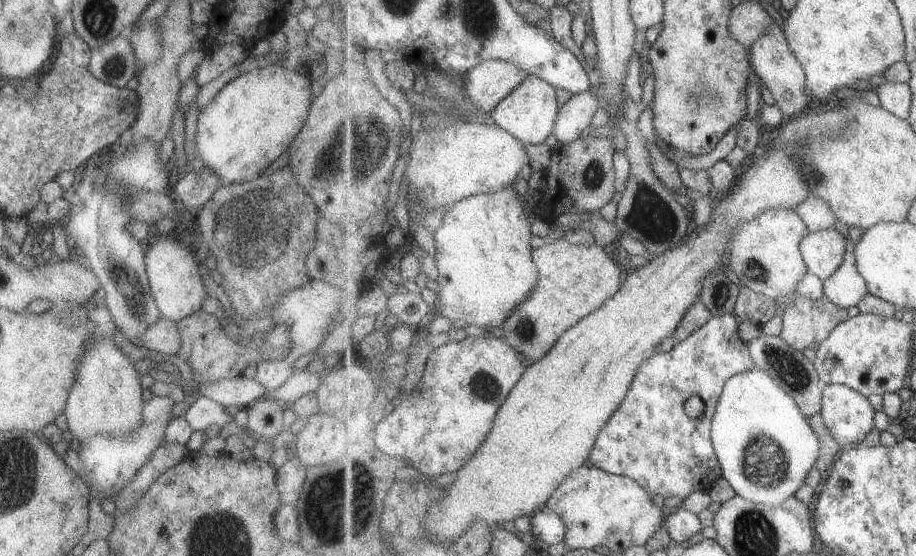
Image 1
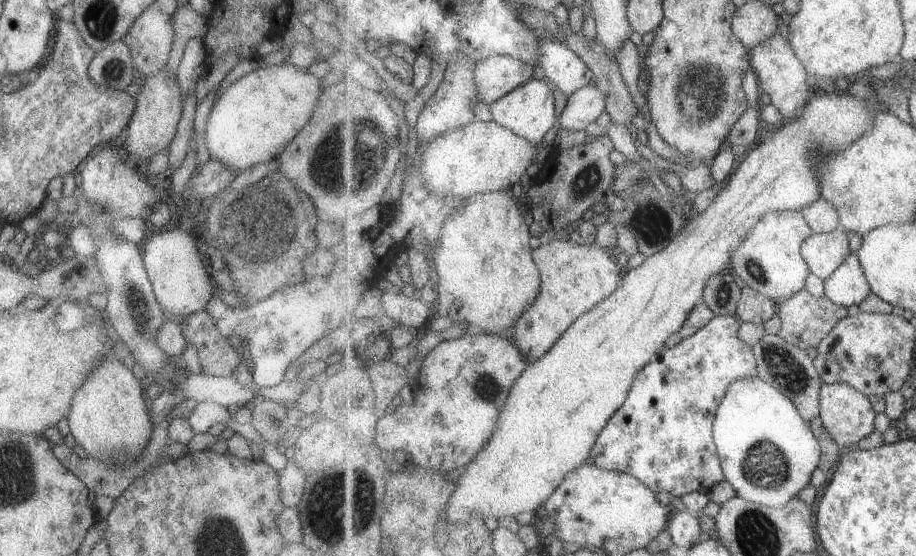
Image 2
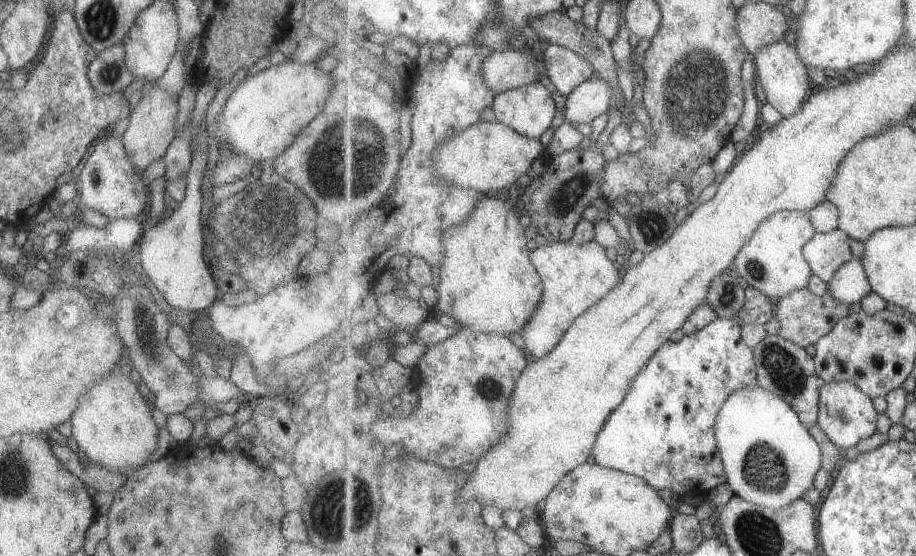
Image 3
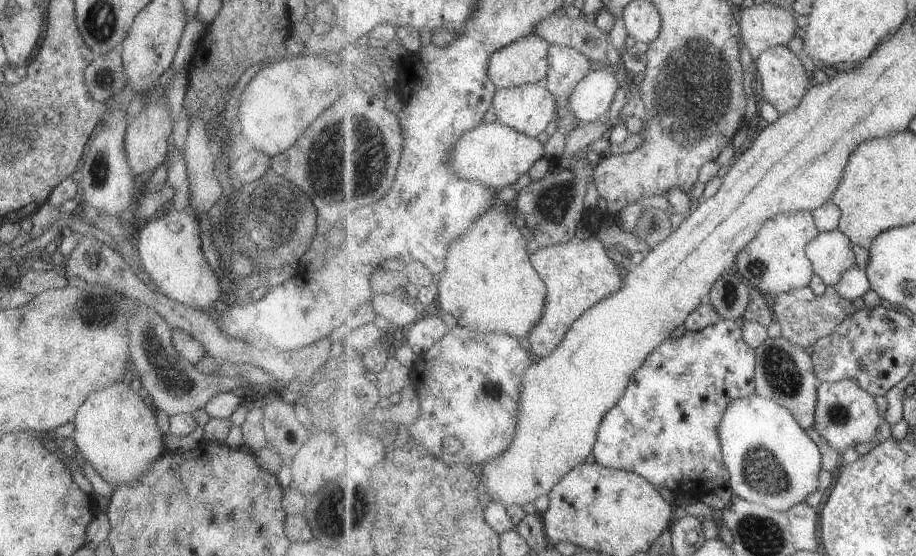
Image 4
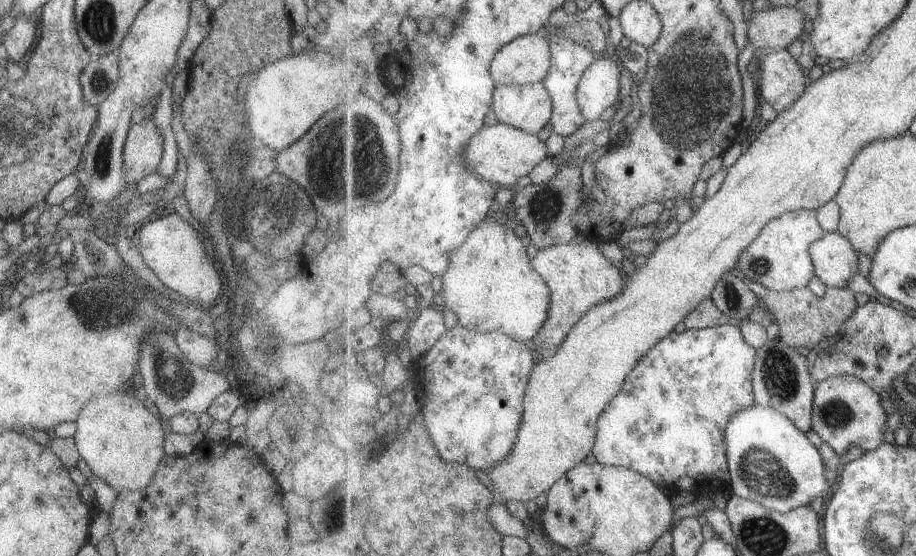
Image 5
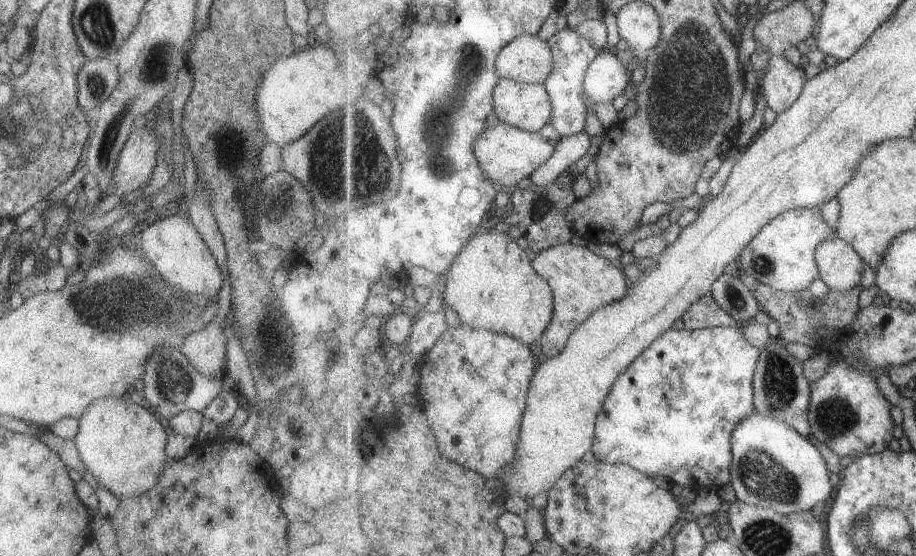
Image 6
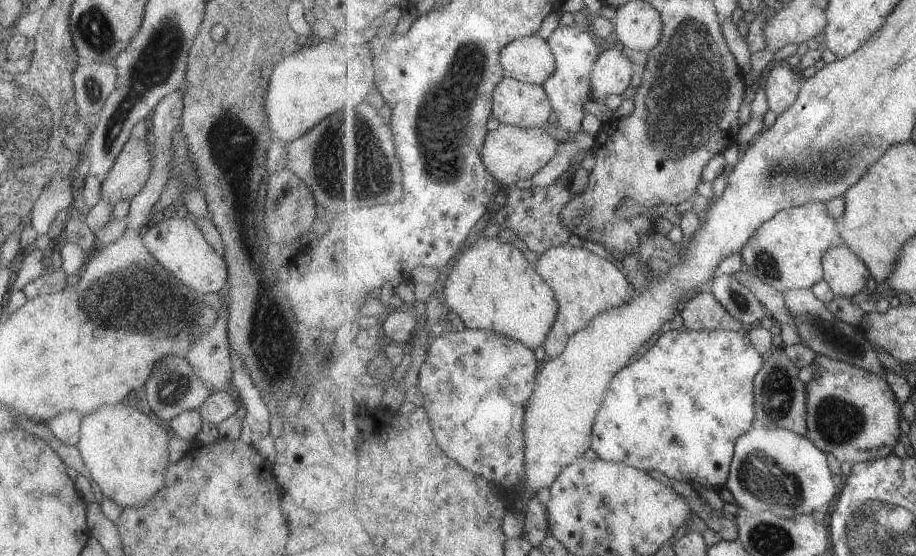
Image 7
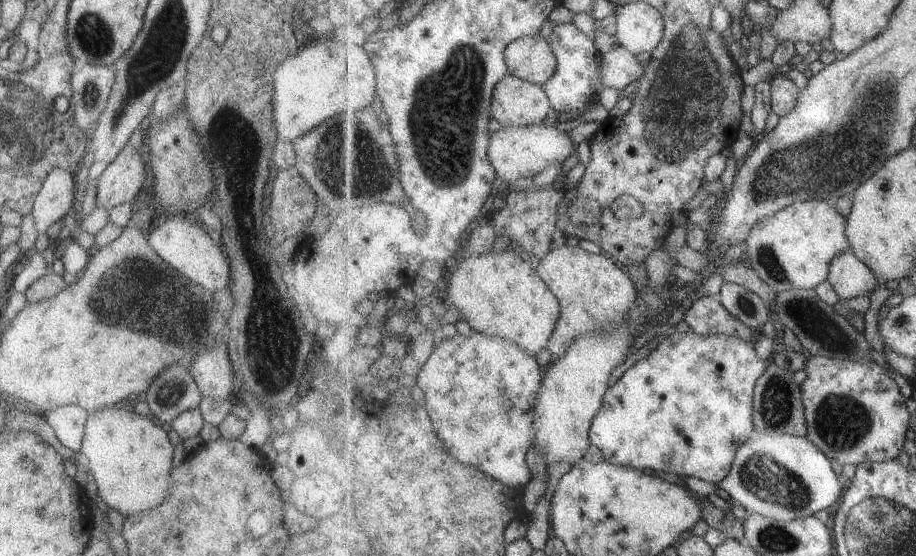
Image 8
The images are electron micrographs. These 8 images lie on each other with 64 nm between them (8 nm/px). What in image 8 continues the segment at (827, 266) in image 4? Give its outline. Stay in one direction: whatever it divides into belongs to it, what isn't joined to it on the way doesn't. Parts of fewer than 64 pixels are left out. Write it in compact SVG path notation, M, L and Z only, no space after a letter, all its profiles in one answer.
M851 249L831 262L828 281L841 299L870 296L877 286L875 272Z

